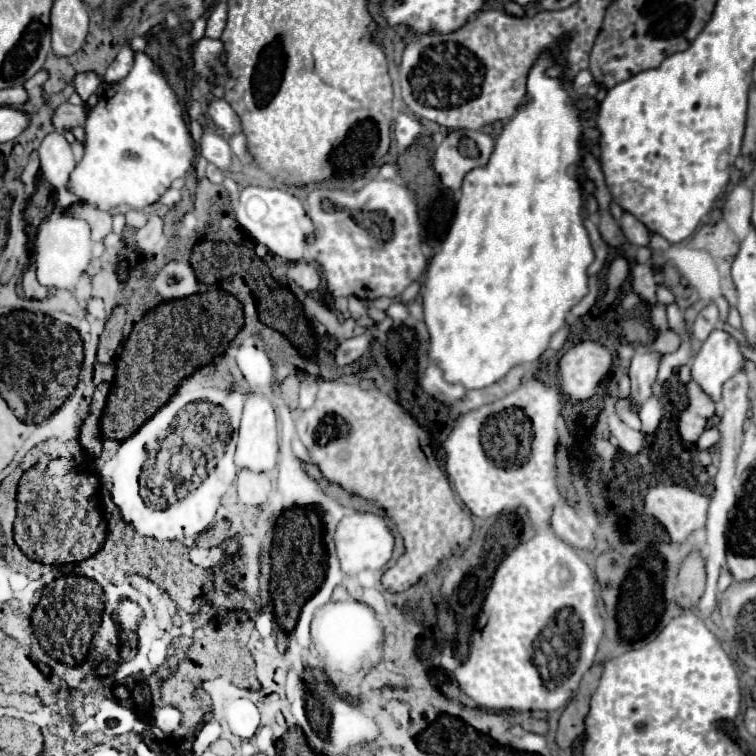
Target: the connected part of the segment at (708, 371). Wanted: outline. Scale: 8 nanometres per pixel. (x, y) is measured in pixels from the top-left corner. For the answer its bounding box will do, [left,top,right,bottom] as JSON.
[691,330,747,400]

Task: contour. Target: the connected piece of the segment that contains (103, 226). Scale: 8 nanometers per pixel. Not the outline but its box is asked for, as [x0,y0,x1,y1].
[67,202,111,242]

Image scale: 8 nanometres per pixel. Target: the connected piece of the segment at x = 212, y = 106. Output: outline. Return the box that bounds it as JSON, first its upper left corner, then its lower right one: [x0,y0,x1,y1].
[207,98,241,138]

